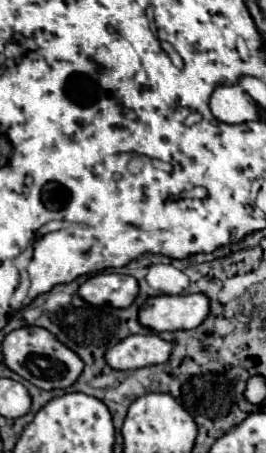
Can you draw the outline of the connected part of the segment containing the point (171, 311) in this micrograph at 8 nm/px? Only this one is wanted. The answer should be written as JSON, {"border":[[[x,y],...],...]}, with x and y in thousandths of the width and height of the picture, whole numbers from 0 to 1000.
{"border":[[[590,651],[523,687],[523,713],[590,735],[733,726],[786,691],[786,660],[741,651]]]}

